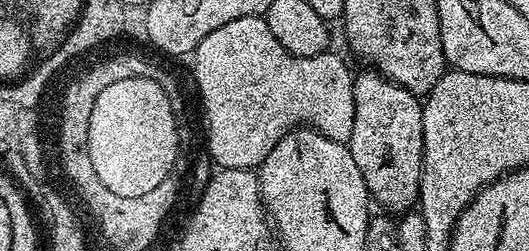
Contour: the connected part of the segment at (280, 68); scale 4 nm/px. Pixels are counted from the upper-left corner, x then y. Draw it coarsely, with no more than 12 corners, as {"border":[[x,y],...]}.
{"border":[[262,16],[190,58],[206,153],[255,171],[311,128],[347,144],[354,70],[286,53]]}

